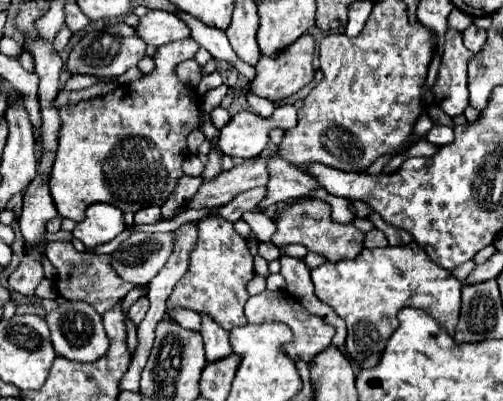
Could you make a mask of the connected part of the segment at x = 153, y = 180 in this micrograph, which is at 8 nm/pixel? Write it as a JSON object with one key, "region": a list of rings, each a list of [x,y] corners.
{"region":[[[193,38],[165,44],[157,48],[153,56],[155,70],[151,74],[133,84],[119,86],[113,94],[59,108],[59,152],[49,178],[49,192],[59,216],[81,222],[85,208],[95,202],[113,204],[121,212],[137,212],[147,204],[161,206],[167,200],[177,180],[183,176],[181,164],[187,156],[187,136],[199,126],[199,96],[193,88],[179,82],[175,70],[179,62],[191,60],[199,48]]]}

